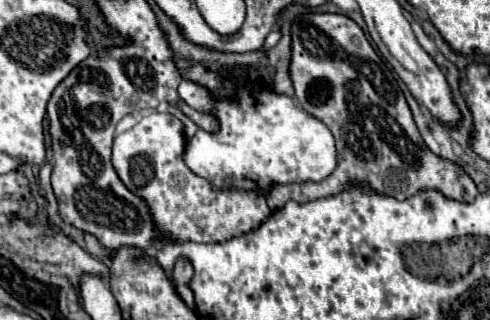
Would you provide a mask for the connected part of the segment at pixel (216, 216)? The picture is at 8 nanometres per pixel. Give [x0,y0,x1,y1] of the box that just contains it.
[113,113,271,243]

